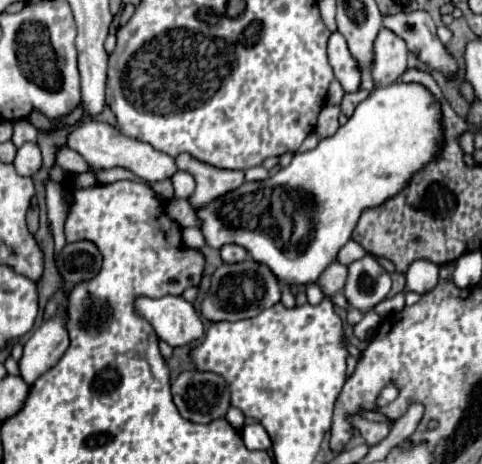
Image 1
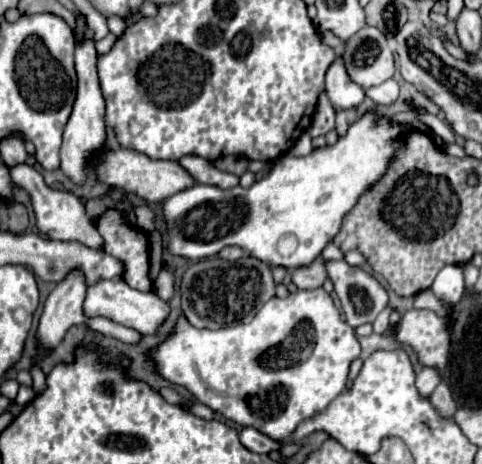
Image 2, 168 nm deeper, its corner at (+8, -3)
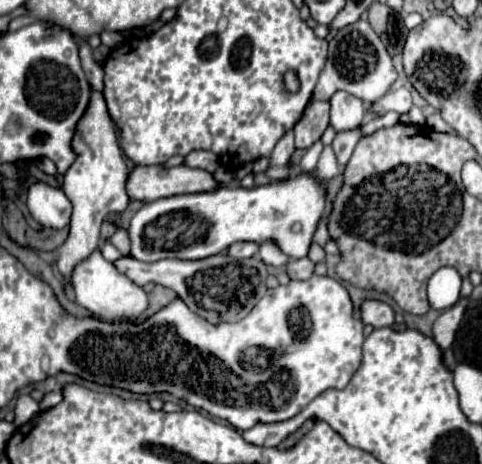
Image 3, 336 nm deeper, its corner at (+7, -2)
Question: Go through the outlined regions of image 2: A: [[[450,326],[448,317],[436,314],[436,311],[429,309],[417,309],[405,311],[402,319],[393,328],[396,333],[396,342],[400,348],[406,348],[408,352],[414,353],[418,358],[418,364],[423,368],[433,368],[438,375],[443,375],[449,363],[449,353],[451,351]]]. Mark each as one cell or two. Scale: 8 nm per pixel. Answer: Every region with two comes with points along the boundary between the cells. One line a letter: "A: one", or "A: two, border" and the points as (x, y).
A: one

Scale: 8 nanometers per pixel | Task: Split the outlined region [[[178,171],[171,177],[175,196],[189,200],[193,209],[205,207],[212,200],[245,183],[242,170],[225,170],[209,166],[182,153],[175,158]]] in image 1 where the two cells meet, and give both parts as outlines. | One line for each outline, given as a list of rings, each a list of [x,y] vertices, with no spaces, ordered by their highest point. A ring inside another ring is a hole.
[[[182,153],[175,158],[178,170],[190,173],[196,182],[194,194],[189,199],[193,209],[205,207],[212,200],[233,191],[245,183],[242,170],[225,170],[209,166],[192,158],[189,153]]]
[[[178,170],[171,177],[171,183],[173,184],[173,190],[175,190],[175,196],[178,198],[189,200],[194,194],[196,182],[188,172]]]

